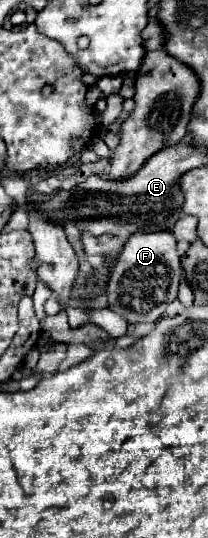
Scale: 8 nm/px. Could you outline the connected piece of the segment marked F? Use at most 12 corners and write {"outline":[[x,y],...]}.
{"outline":[[138,230],[108,284],[128,324],[156,322],[178,294],[170,230]]}

